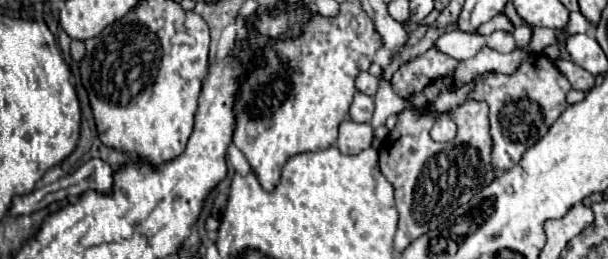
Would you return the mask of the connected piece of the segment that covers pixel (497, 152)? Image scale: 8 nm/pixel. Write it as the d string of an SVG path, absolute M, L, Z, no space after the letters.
M531 54L513 76L487 74L477 82L469 98L485 100L489 104L495 170L513 168L521 160L523 152L547 134L551 124L567 108L565 96L569 90L569 80L565 80L565 76L557 72L555 64L545 54Z

